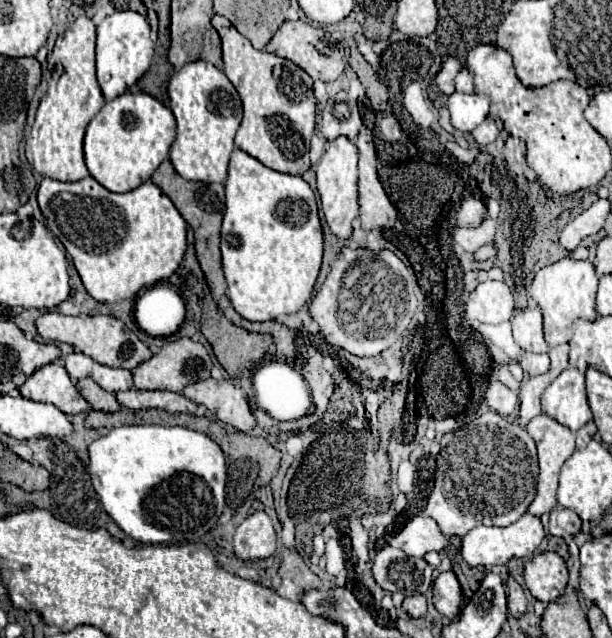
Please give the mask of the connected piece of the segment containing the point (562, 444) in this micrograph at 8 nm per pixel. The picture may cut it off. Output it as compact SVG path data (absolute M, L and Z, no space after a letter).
M540 414L536 418L532 418L526 426L526 432L534 438L536 442L536 448L538 448L538 462L540 462L540 474L538 474L538 492L536 492L536 498L532 500L532 504L528 506L528 512L534 514L534 516L542 516L542 514L548 514L556 502L554 502L554 496L556 496L556 488L558 488L558 474L560 474L560 468L562 468L562 462L566 462L566 458L570 458L570 454L576 450L574 446L574 436L570 432L570 428L562 426L560 422L556 422L552 416L548 414Z

